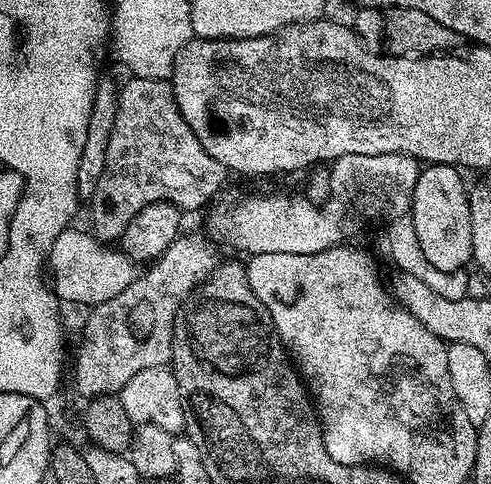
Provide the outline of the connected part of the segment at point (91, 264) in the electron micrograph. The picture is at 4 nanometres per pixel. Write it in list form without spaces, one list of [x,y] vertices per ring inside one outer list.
[[[70,228],[59,232],[49,253],[47,278],[52,293],[62,303],[78,302],[84,308],[92,308],[111,300],[111,296],[119,296],[127,284],[137,279],[139,266],[116,245],[106,244],[94,237],[88,229],[85,230]]]

